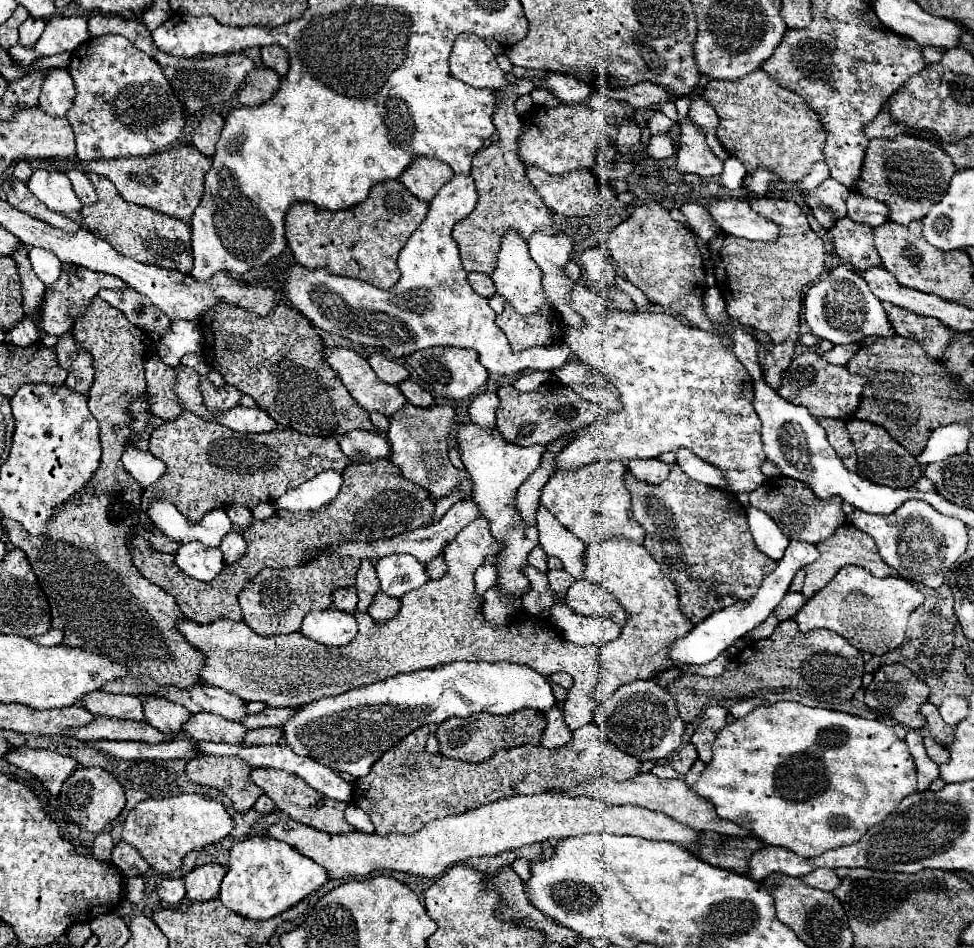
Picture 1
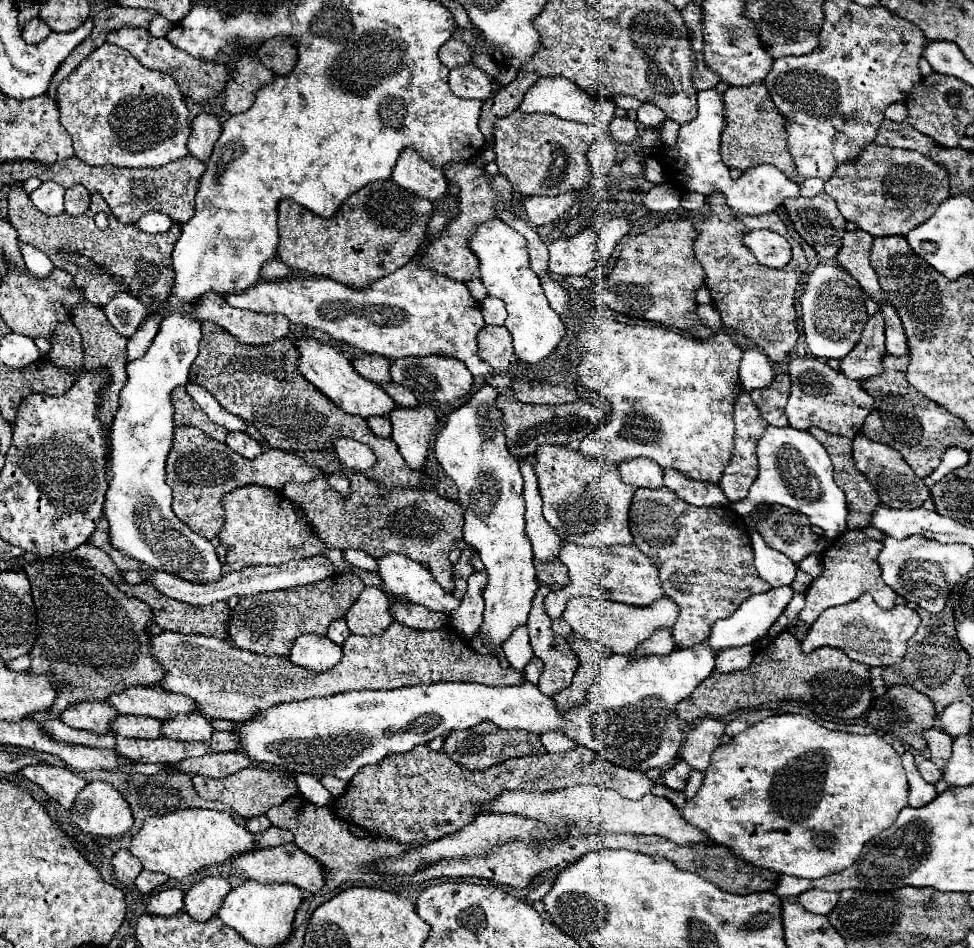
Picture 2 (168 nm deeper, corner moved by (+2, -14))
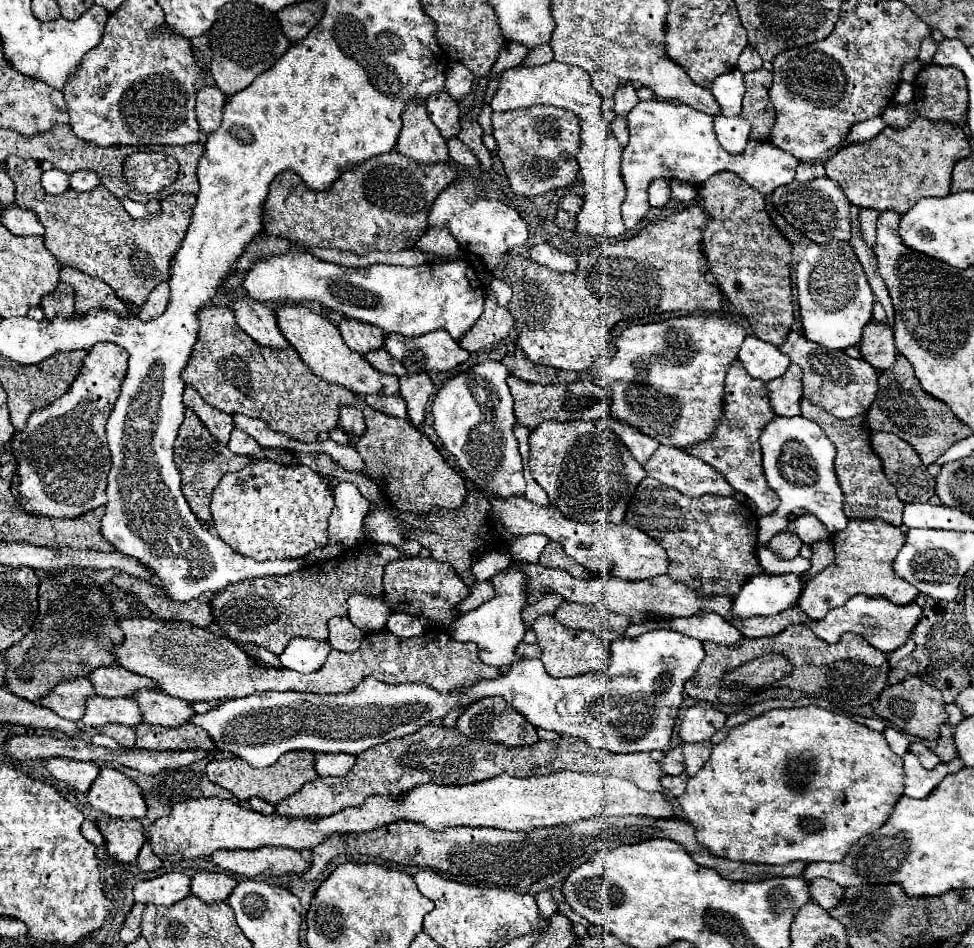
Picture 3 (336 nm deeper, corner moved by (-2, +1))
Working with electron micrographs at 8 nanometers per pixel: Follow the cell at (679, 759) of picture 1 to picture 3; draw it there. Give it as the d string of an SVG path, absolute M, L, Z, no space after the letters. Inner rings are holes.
M674 747L670 751L666 751L664 759L660 761L660 767L666 775L680 775L684 773L684 755L682 755L682 747Z

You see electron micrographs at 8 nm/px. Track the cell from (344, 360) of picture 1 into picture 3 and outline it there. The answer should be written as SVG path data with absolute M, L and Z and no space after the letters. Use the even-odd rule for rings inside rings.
M282 305L274 313L276 313L276 323L278 323L282 335L288 339L288 343L298 351L302 361L318 377L326 379L328 383L342 385L356 395L370 395L370 393L396 395L398 393L398 377L376 371L362 355L348 349L340 331L338 331L338 327L332 325L322 315L316 315L302 305Z

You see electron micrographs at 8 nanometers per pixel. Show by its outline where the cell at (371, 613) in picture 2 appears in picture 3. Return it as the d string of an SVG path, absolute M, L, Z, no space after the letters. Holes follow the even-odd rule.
M352 595L348 599L348 617L356 627L360 627L368 635L368 633L378 633L386 627L390 609L382 597Z

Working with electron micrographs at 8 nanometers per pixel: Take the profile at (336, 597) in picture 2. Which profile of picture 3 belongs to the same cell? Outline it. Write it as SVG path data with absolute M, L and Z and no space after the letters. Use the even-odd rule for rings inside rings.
M364 541L336 559L308 565L292 575L246 579L236 585L228 585L228 589L212 597L212 617L222 633L242 649L246 649L246 645L258 645L280 655L294 637L326 641L328 621L330 617L348 613L348 597L354 593L368 597L380 595L384 567L402 557L404 553L394 549L394 545Z

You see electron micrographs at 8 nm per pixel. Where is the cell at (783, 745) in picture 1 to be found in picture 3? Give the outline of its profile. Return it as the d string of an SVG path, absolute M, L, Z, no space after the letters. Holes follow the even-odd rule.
M810 705L802 709L772 709L762 713L756 719L750 719L738 727L734 727L728 737L712 747L710 759L704 767L688 779L688 787L678 803L682 803L682 811L686 813L686 821L694 827L698 843L702 843L712 855L726 857L730 861L752 861L752 863L766 863L766 865L786 865L790 861L840 861L850 851L850 847L864 835L874 833L884 825L884 821L892 815L896 801L902 797L904 791L904 767L902 759L892 753L884 735L880 731L872 731L846 715L832 713L828 709Z

